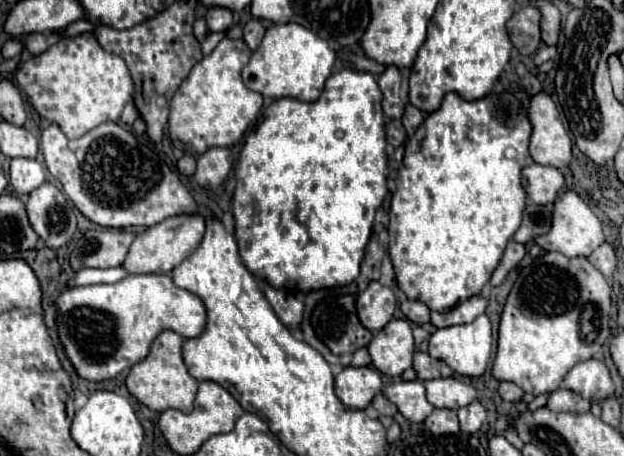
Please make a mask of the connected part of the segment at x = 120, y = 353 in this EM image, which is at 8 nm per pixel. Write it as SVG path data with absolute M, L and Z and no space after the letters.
M128 275L114 285L90 285L64 291L58 297L56 325L66 355L78 375L90 381L104 381L116 377L122 369L142 361L150 353L152 341L166 329L176 331L184 339L194 339L202 335L206 327L206 307L198 295L176 287L170 275Z

